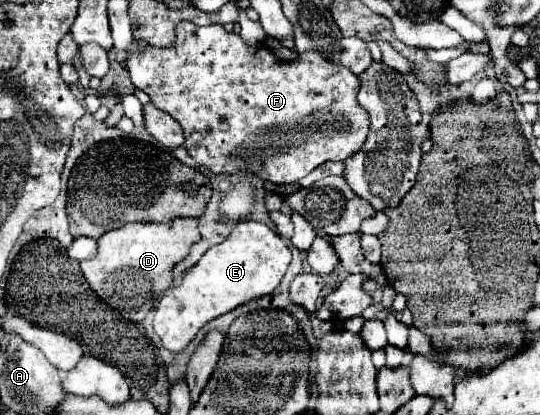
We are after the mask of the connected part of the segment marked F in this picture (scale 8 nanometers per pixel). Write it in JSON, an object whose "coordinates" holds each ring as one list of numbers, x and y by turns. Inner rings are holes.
{"coordinates":[[189,21,175,25,175,43,171,47,147,47,129,51,123,61,131,83,143,89,151,103,169,113,183,129,183,147,211,173,235,175,239,171,283,185,297,183,327,161,345,161,357,153,369,133,369,113,357,103,359,77,343,65,303,51,293,61,281,61,265,43,247,45,237,33,227,33,223,25,199,27]]}

